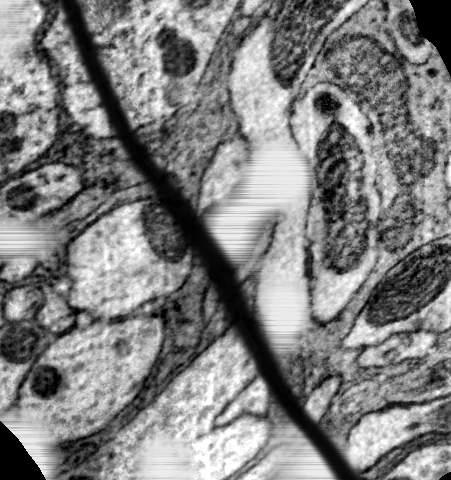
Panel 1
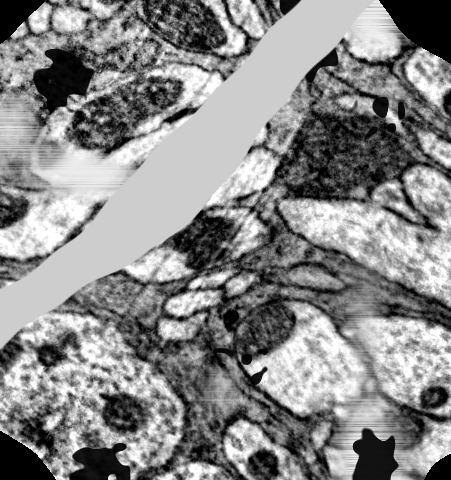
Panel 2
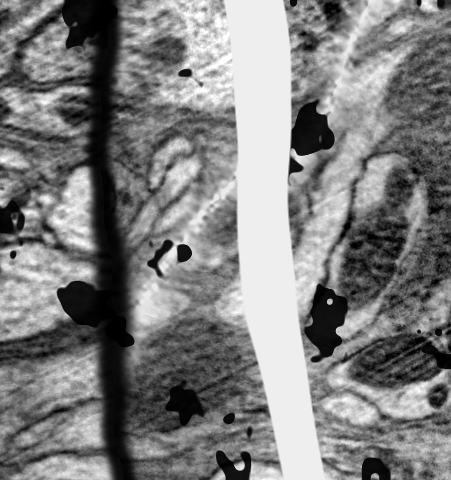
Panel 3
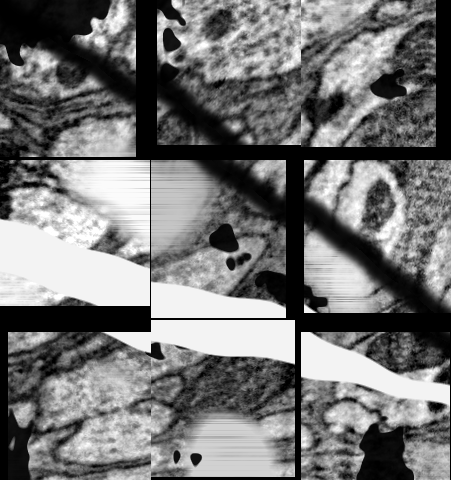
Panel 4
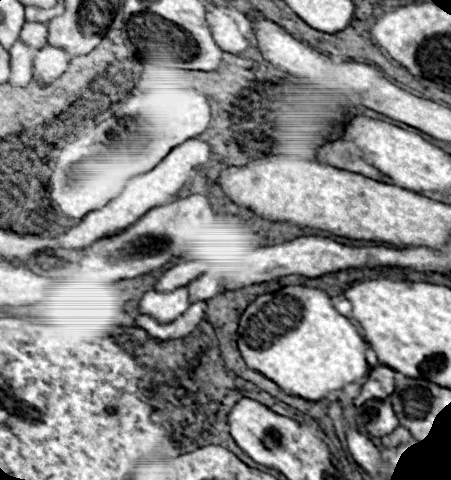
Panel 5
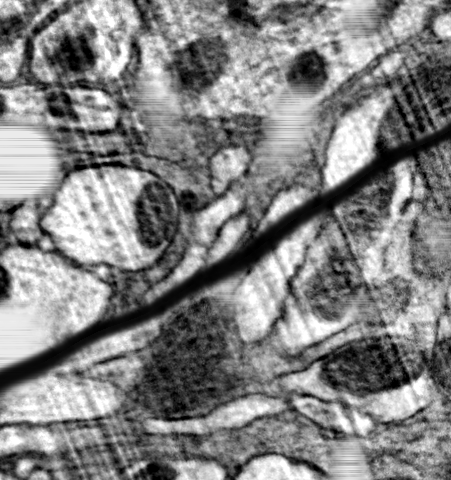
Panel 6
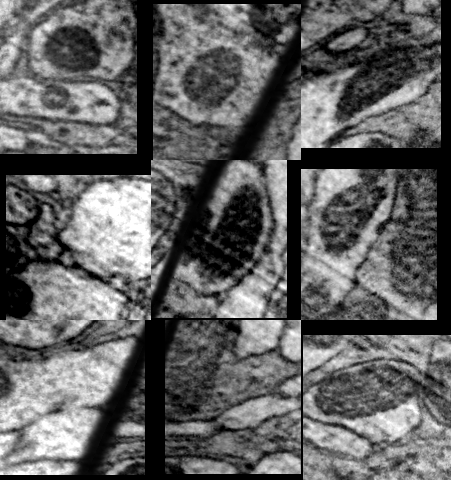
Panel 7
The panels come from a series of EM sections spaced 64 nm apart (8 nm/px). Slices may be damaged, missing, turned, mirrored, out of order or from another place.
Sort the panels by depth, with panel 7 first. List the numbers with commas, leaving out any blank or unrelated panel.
7, 6, 1, 2, 3, 4, 5

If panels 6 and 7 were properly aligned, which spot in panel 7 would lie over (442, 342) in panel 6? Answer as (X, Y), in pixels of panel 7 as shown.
(437, 362)

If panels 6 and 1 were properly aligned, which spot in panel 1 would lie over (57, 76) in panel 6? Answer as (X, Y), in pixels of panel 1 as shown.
(0, 177)

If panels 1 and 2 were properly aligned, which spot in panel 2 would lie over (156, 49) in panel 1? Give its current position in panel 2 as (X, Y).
(62, 362)

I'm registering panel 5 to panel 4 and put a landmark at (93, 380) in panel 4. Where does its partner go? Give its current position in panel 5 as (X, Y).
(406, 226)

